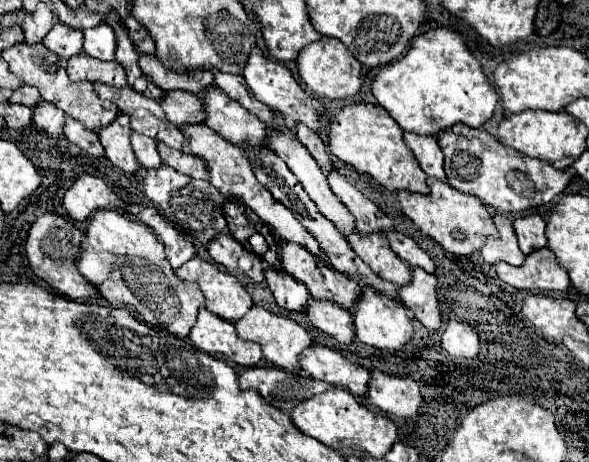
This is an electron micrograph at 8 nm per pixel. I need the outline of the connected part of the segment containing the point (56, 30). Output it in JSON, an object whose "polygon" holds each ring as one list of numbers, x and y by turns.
{"polygon":[[57,21,53,29,45,35,43,45,49,47,53,53,57,53,61,59,69,59,71,55,83,51,83,31]]}

